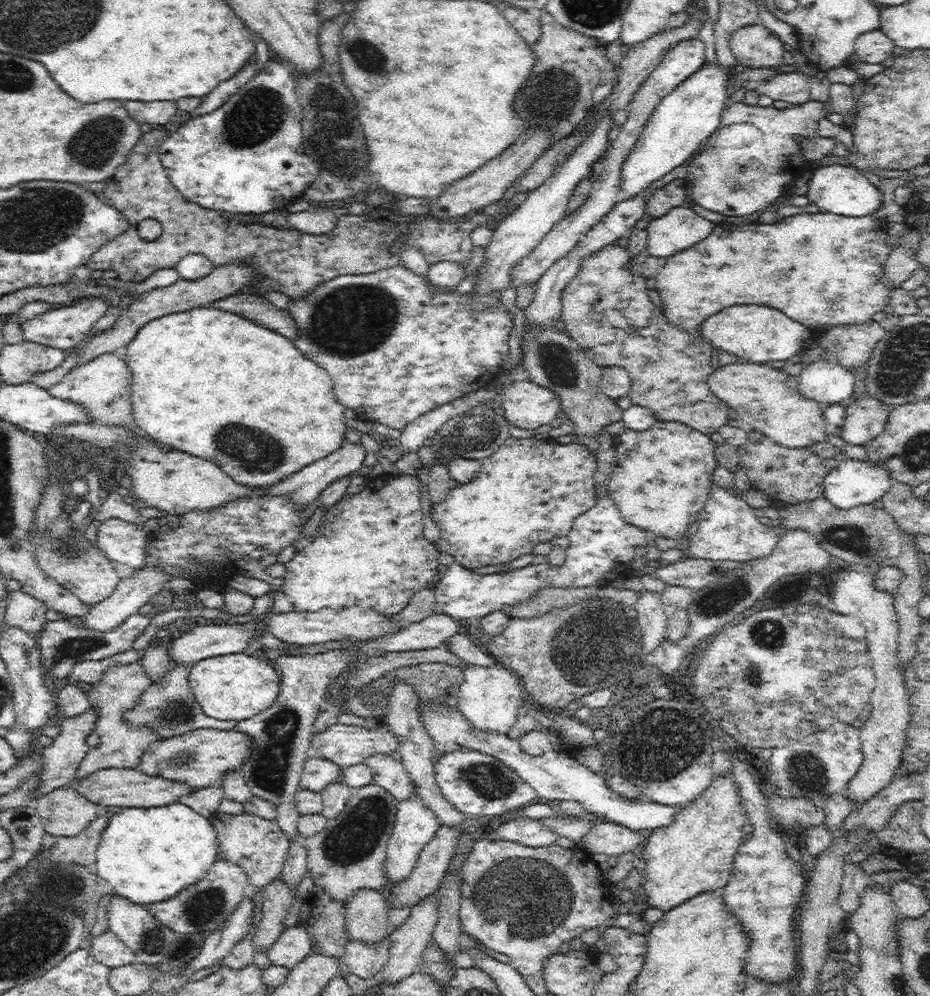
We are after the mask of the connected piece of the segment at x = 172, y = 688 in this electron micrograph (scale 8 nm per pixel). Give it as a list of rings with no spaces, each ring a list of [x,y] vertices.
[[[173,663],[172,670],[162,678],[162,682],[152,684],[148,690],[142,693],[135,708],[124,715],[125,720],[131,722],[134,726],[151,728],[160,740],[186,734],[186,732],[197,728],[234,729],[237,726],[236,720],[218,720],[204,714],[204,711],[200,708],[200,703],[194,698],[194,693],[189,686],[190,670],[190,666]]]

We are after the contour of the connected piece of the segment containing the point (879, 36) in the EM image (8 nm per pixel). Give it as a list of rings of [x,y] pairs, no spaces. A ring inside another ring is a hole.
[[[881,29],[861,34],[855,42],[855,54],[868,64],[880,64],[893,54],[895,44]]]

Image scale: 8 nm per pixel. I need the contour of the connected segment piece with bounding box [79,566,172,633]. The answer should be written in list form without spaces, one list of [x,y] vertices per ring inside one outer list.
[[[158,566],[136,569],[128,578],[122,578],[121,582],[116,585],[116,588],[112,591],[111,596],[102,600],[99,604],[94,605],[88,614],[86,614],[82,620],[79,620],[79,623],[82,627],[94,629],[102,633],[114,630],[114,628],[120,626],[128,616],[139,612],[140,608],[150,600],[155,600],[156,594],[163,589],[164,584],[166,584],[168,580],[172,579],[169,579],[165,571],[161,570]]]

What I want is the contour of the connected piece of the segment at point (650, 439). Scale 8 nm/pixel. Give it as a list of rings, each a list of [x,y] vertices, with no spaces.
[[[656,421],[643,431],[624,428],[616,436],[616,460],[606,488],[621,517],[628,524],[651,530],[658,537],[684,542],[688,526],[696,522],[699,514],[703,514],[708,492],[712,488],[712,472],[719,464],[714,455],[716,444],[710,435],[678,421]]]

